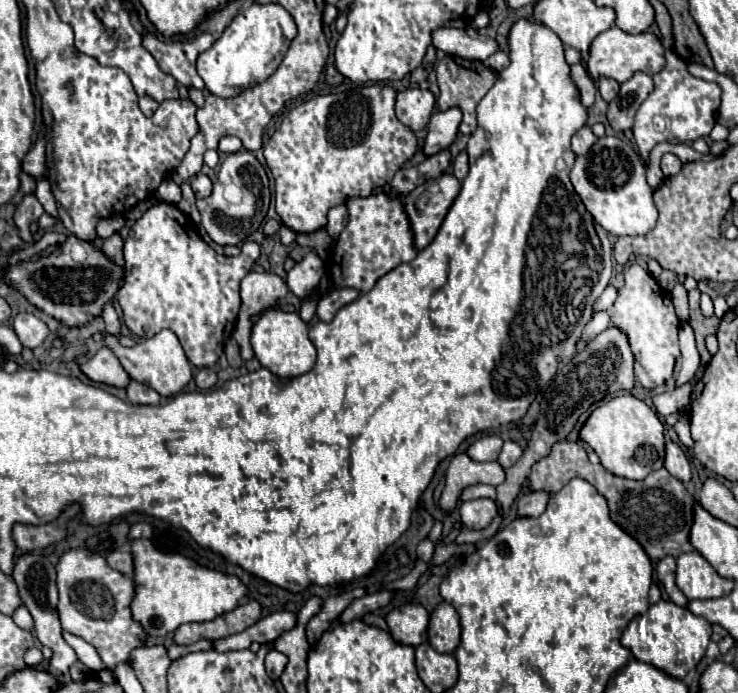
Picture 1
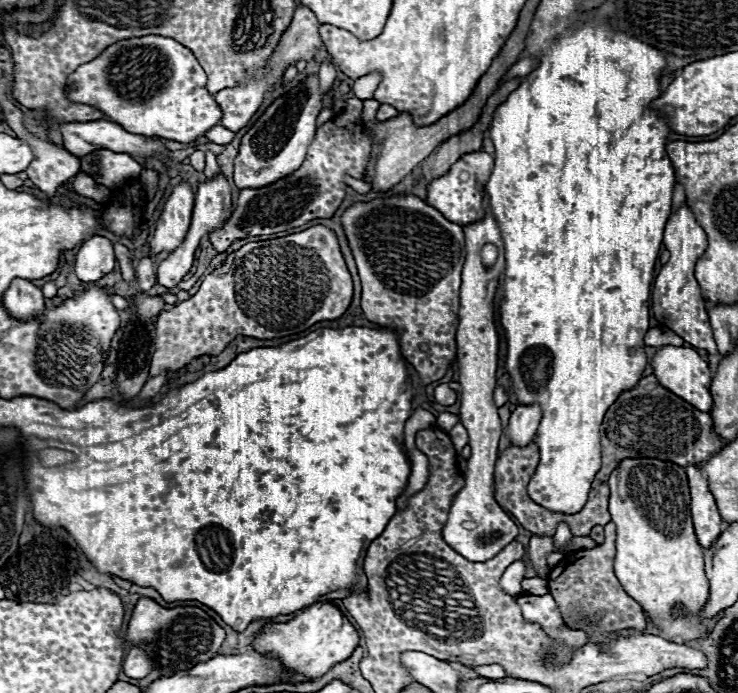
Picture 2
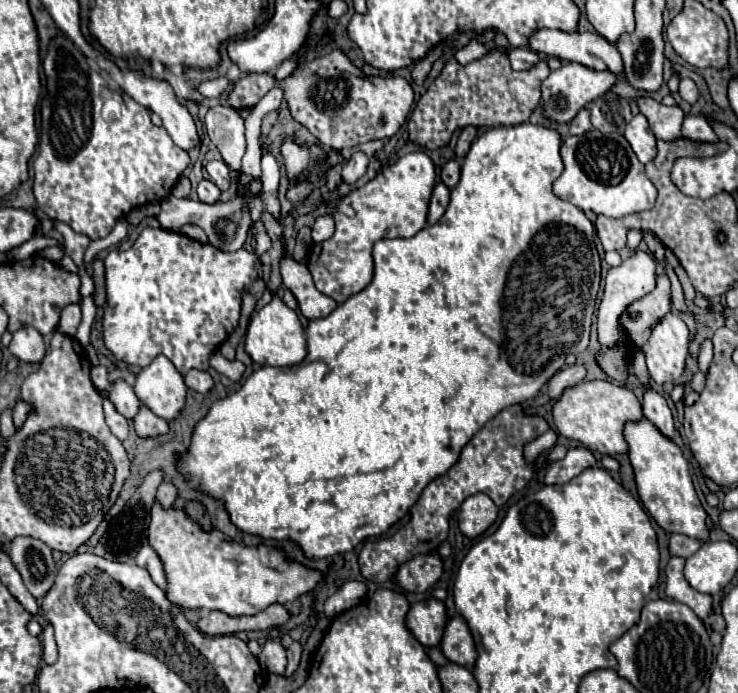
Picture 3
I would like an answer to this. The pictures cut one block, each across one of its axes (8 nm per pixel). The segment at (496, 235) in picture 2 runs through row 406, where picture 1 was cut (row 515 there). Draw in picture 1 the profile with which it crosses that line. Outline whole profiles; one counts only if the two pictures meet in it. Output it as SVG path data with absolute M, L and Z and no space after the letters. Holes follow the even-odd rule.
M490 498L462 502L462 506L460 506L460 520L464 526L468 526L472 530L486 528L494 520L496 514L498 514L498 504Z

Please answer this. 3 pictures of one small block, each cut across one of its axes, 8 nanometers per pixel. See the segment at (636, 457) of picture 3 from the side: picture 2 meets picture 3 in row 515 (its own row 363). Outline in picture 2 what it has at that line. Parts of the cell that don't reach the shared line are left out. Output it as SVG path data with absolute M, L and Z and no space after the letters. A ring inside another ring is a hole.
M662 346L656 350L652 358L652 370L654 376L660 380L660 384L664 384L664 388L676 392L676 396L688 400L688 404L692 404L694 408L700 408L702 412L708 412L712 408L712 394L710 394L712 374L708 370L708 364L700 358L696 350L684 346Z

